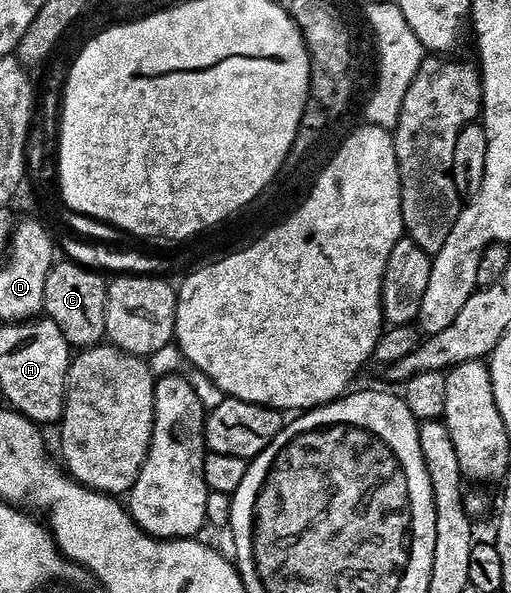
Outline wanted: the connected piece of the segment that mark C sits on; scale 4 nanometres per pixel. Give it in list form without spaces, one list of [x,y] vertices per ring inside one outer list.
[[[71,260],[55,261],[48,272],[48,280],[44,280],[45,317],[51,318],[64,332],[64,340],[72,348],[97,346],[106,338],[106,288],[107,279],[97,269],[82,266]]]

